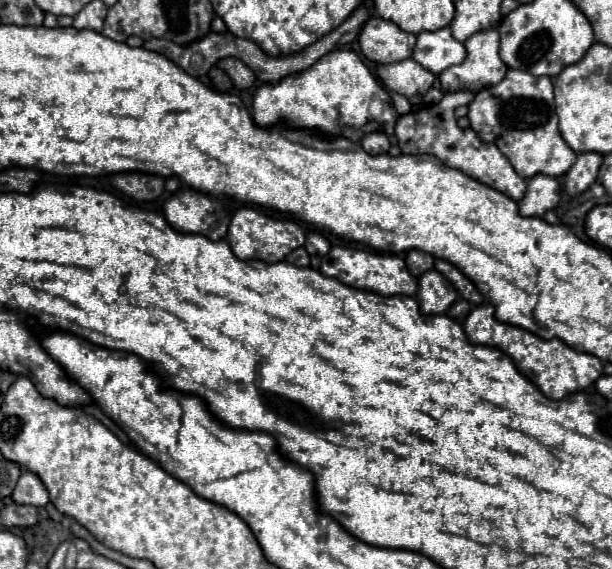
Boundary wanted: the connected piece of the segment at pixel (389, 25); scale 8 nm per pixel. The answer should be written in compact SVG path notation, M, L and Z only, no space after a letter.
M373 16L367 20L359 36L359 46L367 60L377 64L393 64L411 58L415 34L403 32L397 24Z

